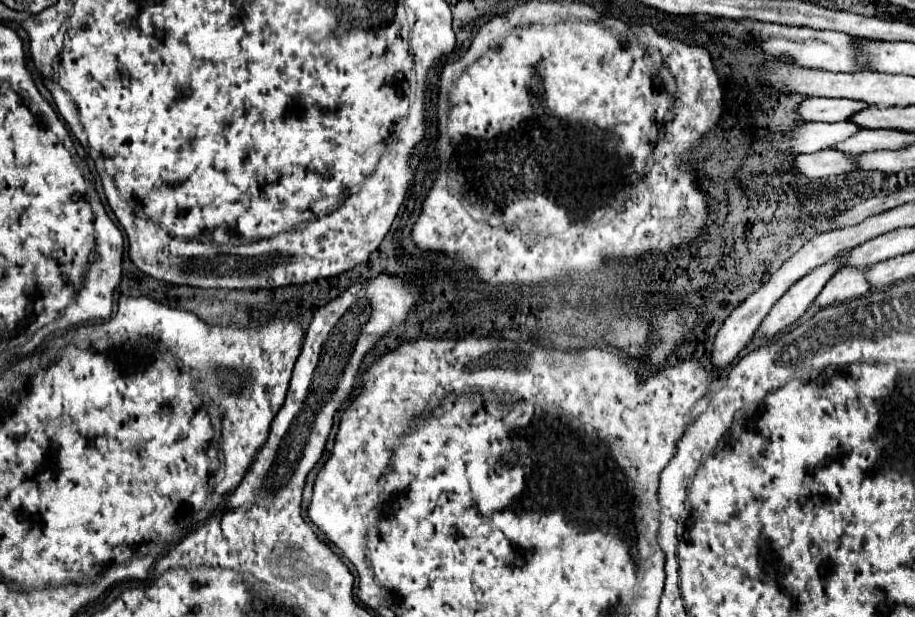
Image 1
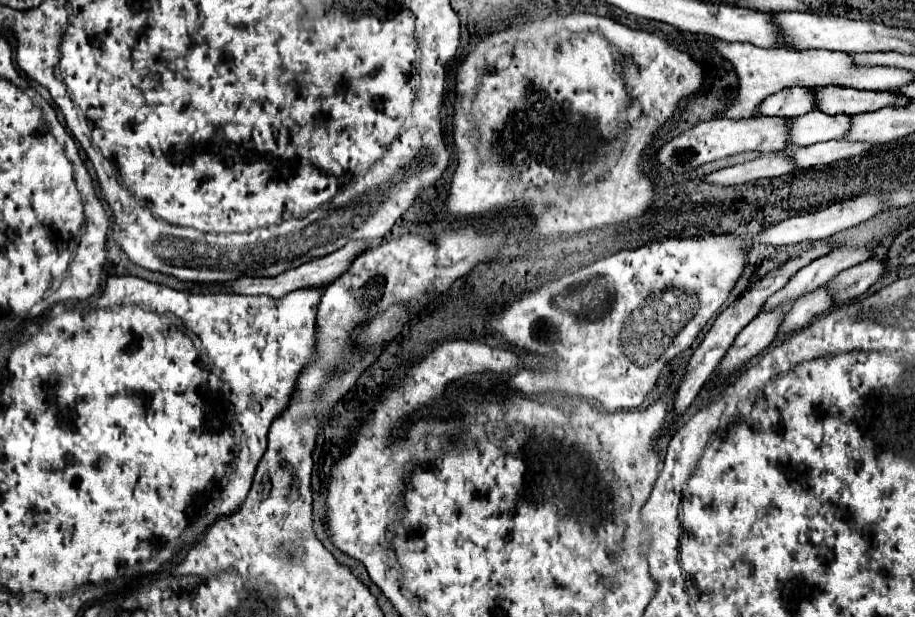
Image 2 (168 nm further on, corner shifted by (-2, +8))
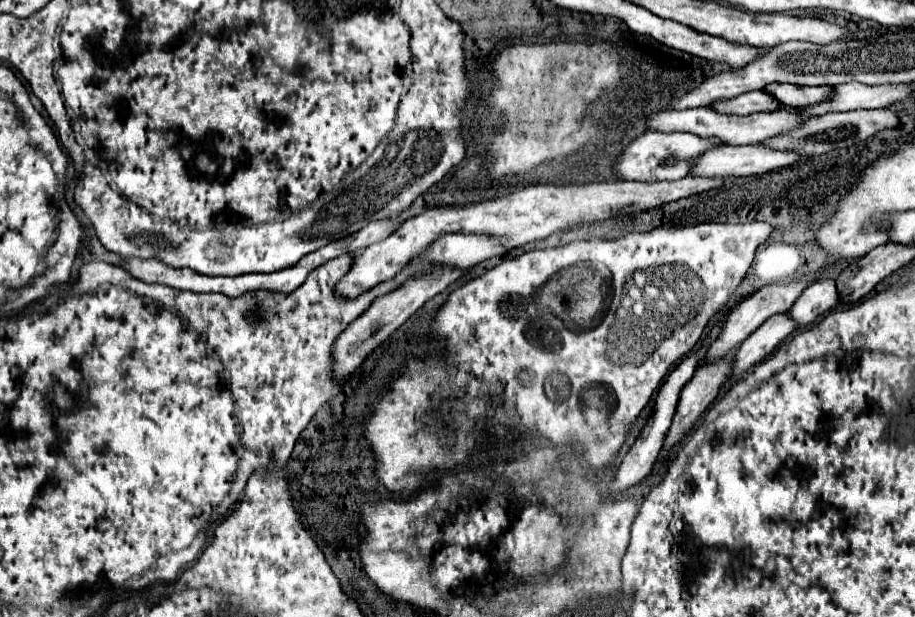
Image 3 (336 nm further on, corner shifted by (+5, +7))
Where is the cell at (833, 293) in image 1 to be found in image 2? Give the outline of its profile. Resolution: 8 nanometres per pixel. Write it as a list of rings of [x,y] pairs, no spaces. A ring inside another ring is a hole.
[[[821,286],[821,290],[815,290],[813,294],[805,294],[805,298],[797,298],[797,302],[793,302],[791,306],[791,312],[785,316],[777,338],[781,340],[785,334],[805,328],[815,316],[823,314],[831,306],[833,306],[833,296],[827,286]]]

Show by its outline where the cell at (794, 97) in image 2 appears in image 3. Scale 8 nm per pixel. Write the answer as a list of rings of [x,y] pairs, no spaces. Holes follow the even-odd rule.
[[[752,91],[752,93],[742,93],[734,99],[720,99],[718,103],[714,103],[710,107],[718,113],[750,115],[750,113],[758,113],[758,111],[776,111],[780,107],[780,103],[764,91]]]

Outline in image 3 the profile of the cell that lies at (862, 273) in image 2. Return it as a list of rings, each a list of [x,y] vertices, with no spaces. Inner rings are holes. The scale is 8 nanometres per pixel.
[[[822,279],[822,281],[814,281],[812,285],[806,287],[806,291],[802,291],[800,299],[796,299],[796,303],[790,307],[788,315],[800,327],[804,327],[816,321],[826,311],[830,311],[836,303],[838,303],[838,293],[834,281]]]

